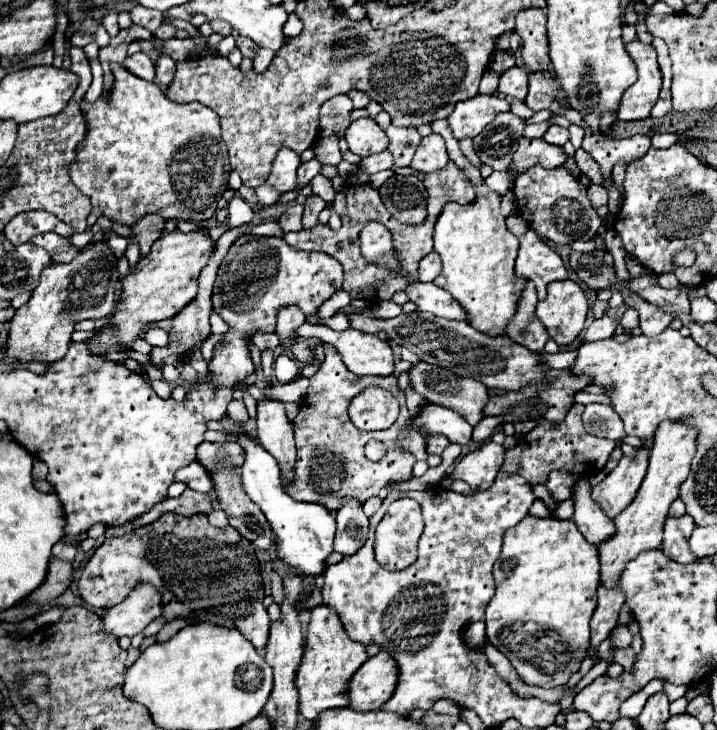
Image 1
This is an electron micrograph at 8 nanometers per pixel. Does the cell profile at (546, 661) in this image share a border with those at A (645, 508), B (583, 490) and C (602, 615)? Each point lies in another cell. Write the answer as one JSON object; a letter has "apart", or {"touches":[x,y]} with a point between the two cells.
{"A":{"touches":[600,564]},"B":{"touches":[582,533]},"C":{"touches":[593,614]}}

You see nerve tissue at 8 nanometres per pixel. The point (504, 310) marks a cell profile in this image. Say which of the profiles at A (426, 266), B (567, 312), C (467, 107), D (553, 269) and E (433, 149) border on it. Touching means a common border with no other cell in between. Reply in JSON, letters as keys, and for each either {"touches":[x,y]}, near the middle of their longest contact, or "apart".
{"A":{"touches":[441,263]},"B":"apart","C":{"touches":[451,130]},"D":{"touches":[515,260]},"E":{"touches":[444,142]}}

